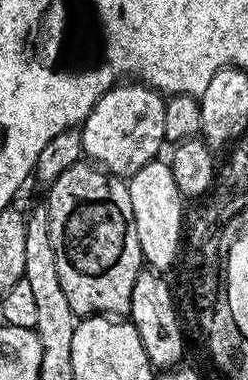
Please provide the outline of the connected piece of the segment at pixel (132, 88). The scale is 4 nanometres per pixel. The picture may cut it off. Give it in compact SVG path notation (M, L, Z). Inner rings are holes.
M119 82L110 88L93 106L93 110L81 125L83 137L83 151L88 157L99 160L131 160L146 162L156 159L160 155L159 147L164 147L165 141L165 100L153 88L148 88L142 82Z

